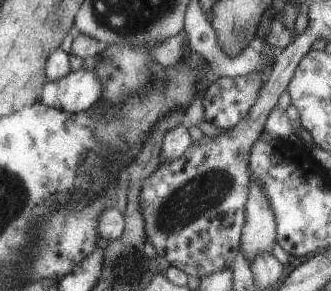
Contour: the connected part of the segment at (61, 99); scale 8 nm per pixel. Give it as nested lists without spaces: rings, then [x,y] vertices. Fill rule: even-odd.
[[[93,69],[71,71],[58,81],[46,81],[39,91],[38,102],[43,107],[75,115],[91,108],[101,97],[101,83]]]

